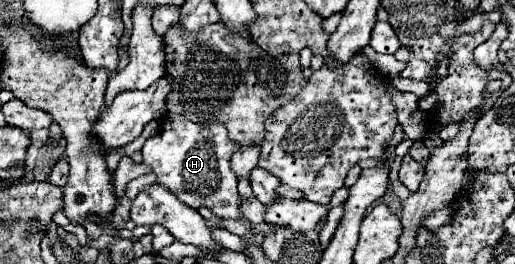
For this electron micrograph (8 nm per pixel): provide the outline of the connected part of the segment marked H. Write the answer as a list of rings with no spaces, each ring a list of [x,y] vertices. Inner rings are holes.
[[[167,114],[159,134],[149,138],[143,146],[143,164],[151,166],[157,182],[167,186],[181,202],[191,208],[207,206],[219,218],[243,218],[239,212],[237,176],[231,170],[231,154],[237,144],[227,136],[223,124],[195,124],[187,116]]]

